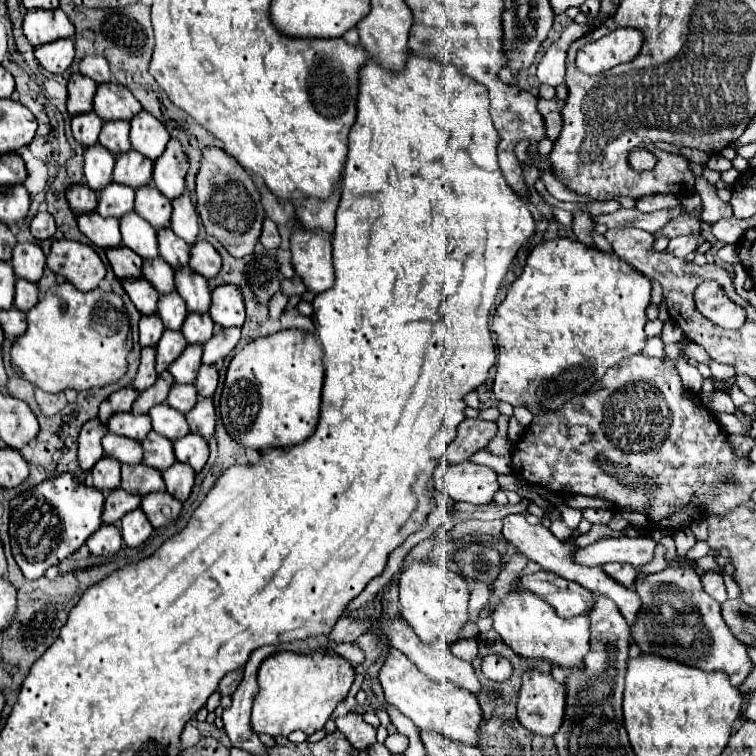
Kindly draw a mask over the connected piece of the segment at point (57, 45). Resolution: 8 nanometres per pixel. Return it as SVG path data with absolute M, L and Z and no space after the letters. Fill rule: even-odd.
M58 40L50 44L42 44L34 48L36 60L48 72L64 72L74 60L74 42L72 40Z

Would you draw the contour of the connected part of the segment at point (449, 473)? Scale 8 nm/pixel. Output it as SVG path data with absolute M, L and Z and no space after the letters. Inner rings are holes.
M462 462L456 466L444 466L444 492L454 502L490 504L494 492L500 488L496 472L488 466L474 462Z

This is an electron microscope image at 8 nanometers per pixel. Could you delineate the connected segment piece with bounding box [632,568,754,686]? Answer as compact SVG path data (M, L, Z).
M666 568L658 574L638 574L634 582L634 590L642 598L642 608L636 616L636 622L632 624L632 640L640 646L642 654L660 654L664 658L674 658L682 664L702 668L706 672L710 670L722 670L730 676L730 682L734 686L740 686L746 676L752 672L754 664L746 652L746 644L734 638L730 634L730 628L724 624L720 614L720 604L710 598L700 582L700 576L692 568Z

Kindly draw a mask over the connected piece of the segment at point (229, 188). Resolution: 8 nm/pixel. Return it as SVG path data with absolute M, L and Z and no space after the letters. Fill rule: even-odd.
M216 146L204 150L196 176L196 198L202 224L210 236L214 236L234 258L244 258L254 252L264 220L260 194L252 176L232 156Z

